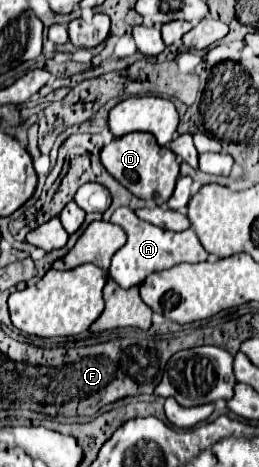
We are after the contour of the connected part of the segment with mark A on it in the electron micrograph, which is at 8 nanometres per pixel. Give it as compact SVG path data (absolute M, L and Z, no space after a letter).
M128 206L116 208L110 222L118 224L128 234L128 242L112 256L112 266L108 272L108 276L114 278L122 288L140 286L146 280L146 276L150 276L152 272L168 270L182 262L204 262L208 258L208 252L200 244L194 228L188 228L184 232L172 232L172 230L158 228L154 224L140 220L134 214L134 210L130 210Z

